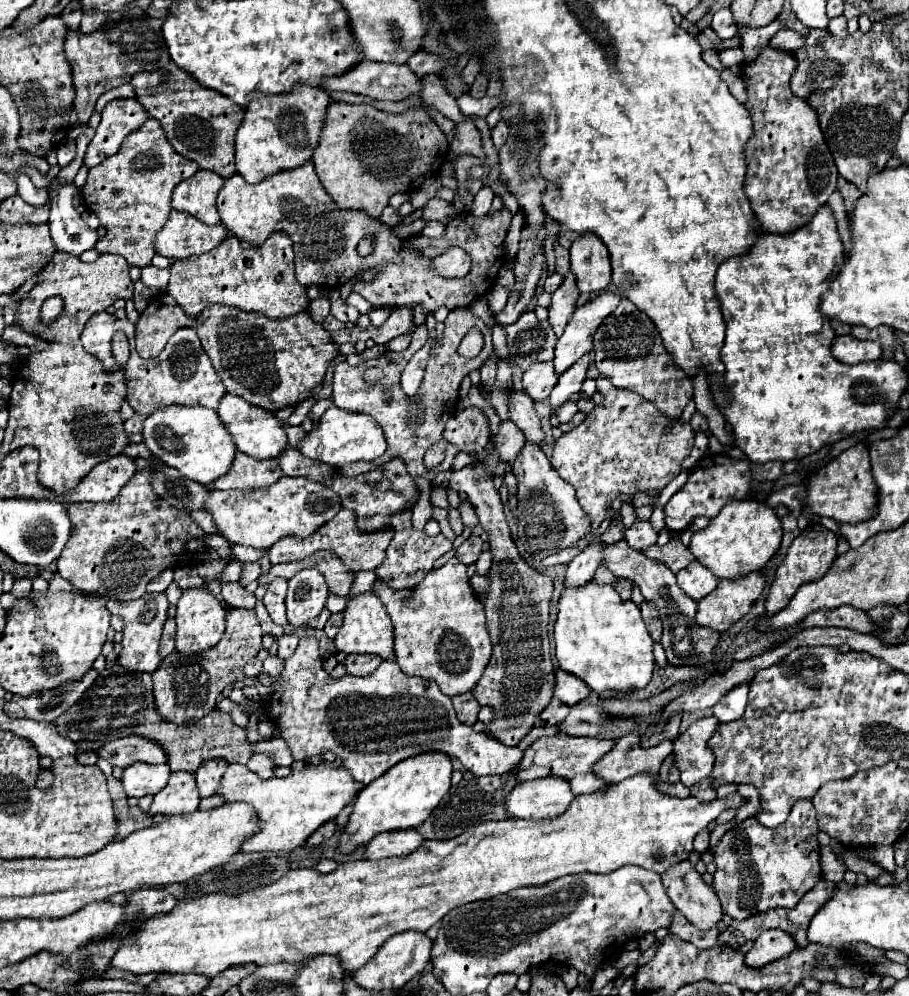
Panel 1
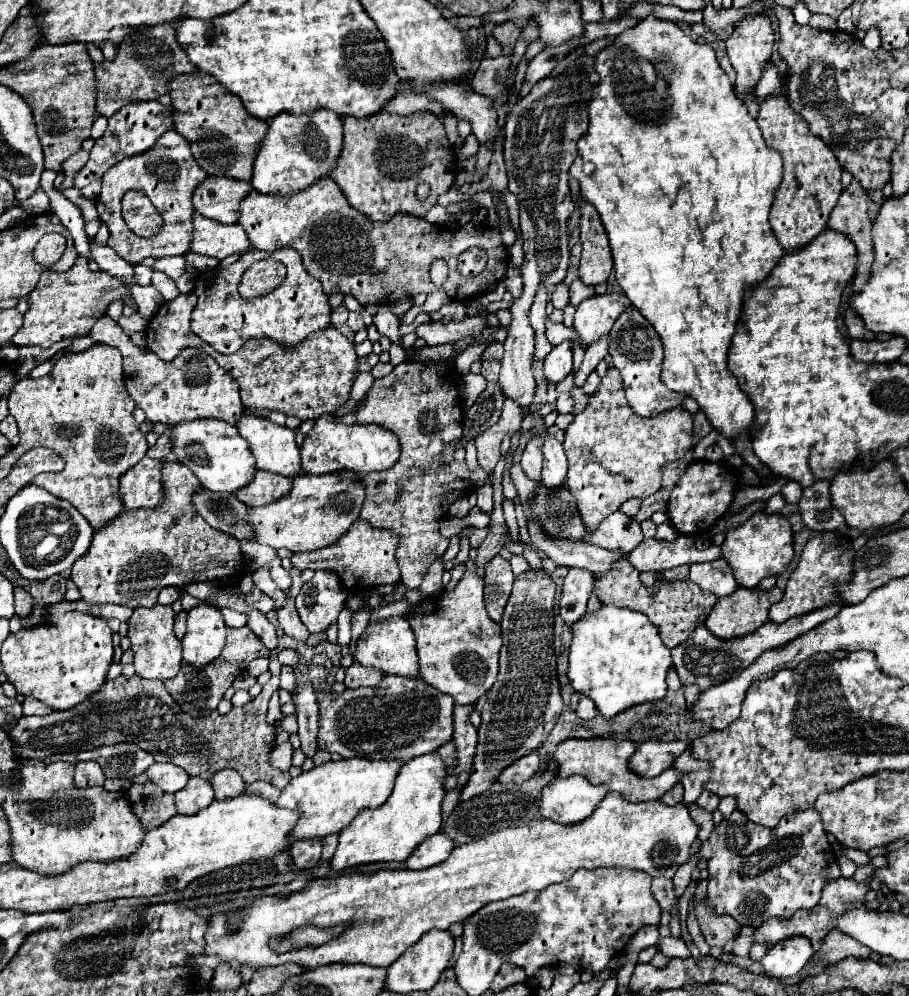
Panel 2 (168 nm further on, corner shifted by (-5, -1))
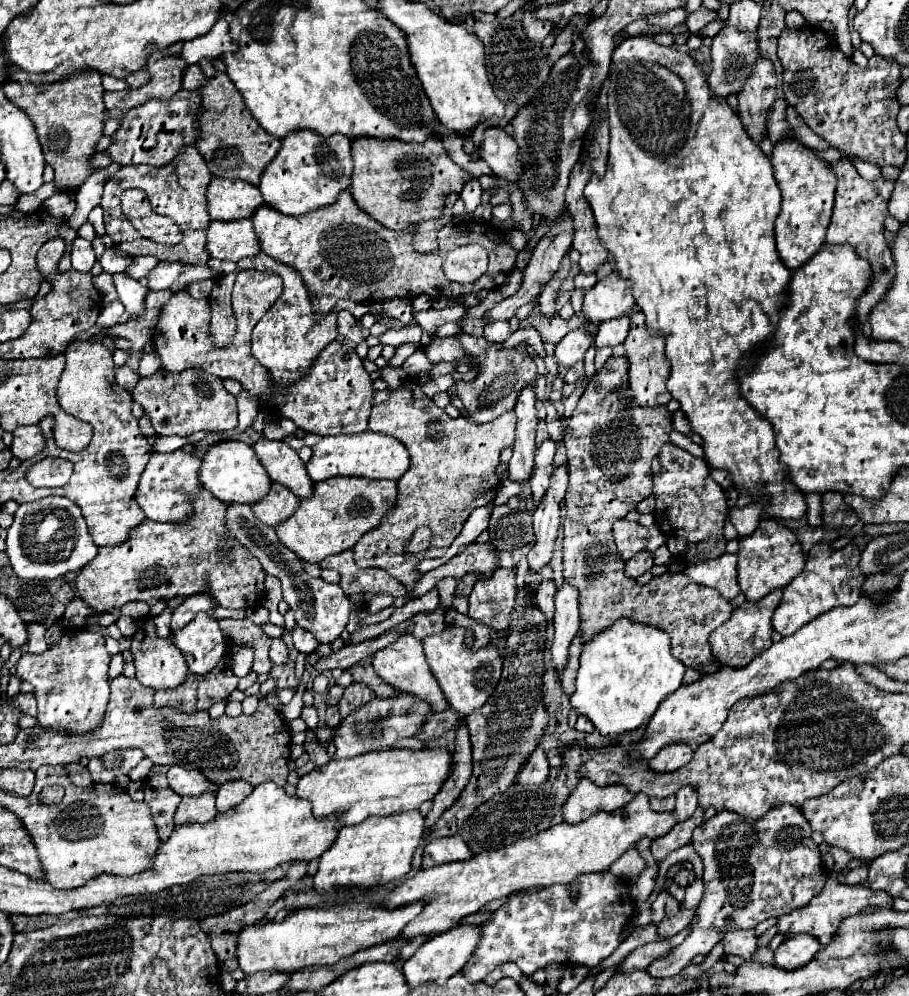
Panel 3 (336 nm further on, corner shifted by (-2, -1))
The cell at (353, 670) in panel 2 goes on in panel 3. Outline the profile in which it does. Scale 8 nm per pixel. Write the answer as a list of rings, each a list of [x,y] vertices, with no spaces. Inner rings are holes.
[[[351,683],[349,687],[345,687],[345,693],[343,693],[341,701],[339,701],[341,717],[343,715],[349,715],[349,711],[353,707],[359,707],[361,703],[367,703],[373,697],[375,697],[375,693],[365,683]]]

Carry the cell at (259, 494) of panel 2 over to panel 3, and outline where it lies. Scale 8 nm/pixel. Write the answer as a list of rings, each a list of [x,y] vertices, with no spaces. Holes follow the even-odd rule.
[[[273,481],[269,493],[257,503],[253,503],[251,509],[259,521],[273,527],[275,523],[281,523],[281,519],[287,519],[289,515],[293,515],[293,511],[297,509],[297,503],[299,503],[297,495],[293,495],[285,485]]]

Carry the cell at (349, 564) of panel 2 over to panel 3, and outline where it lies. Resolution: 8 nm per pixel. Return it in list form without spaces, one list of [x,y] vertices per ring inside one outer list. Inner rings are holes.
[[[351,549],[323,559],[319,567],[335,569],[341,575],[341,581],[339,581],[341,589],[359,607],[363,607],[377,593],[387,593],[393,597],[407,595],[405,585],[399,583],[395,577],[391,577],[387,571],[375,569],[375,567],[369,567],[369,569],[357,567]]]

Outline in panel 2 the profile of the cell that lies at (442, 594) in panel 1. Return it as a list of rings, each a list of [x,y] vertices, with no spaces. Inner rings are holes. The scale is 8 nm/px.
[[[466,571],[452,593],[424,599],[406,617],[416,635],[422,681],[450,695],[458,705],[474,705],[492,687],[498,675],[498,653],[502,647],[500,625],[490,621],[484,609],[482,589],[482,577]]]

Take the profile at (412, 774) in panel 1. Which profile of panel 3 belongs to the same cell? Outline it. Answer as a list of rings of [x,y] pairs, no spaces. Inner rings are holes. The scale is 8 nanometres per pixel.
[[[419,809],[399,811],[395,815],[385,817],[369,817],[361,825],[343,827],[333,847],[321,855],[319,871],[313,877],[315,889],[323,893],[333,893],[337,887],[349,885],[373,887],[407,875],[423,829],[425,817],[421,815]]]

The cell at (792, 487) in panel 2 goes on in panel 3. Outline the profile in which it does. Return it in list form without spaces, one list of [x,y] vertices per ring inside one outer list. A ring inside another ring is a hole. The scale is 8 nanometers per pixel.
[[[819,493],[805,495],[807,509],[809,509],[809,525],[813,525],[813,527],[821,527],[821,503],[819,503],[819,499],[821,499]]]

